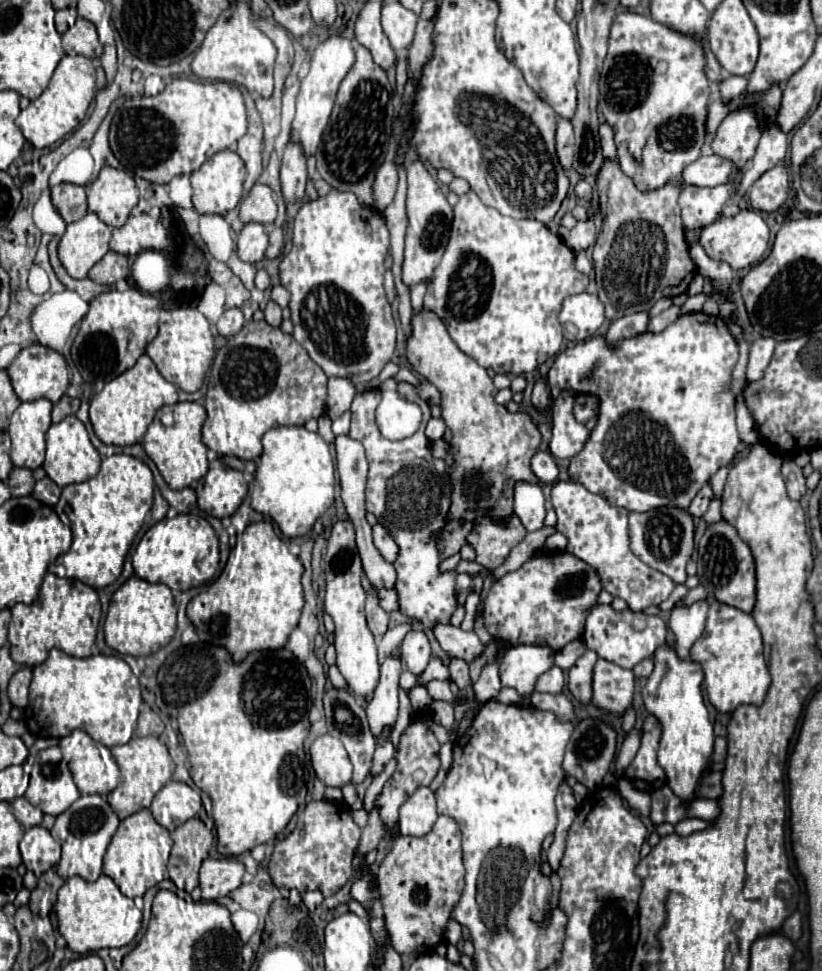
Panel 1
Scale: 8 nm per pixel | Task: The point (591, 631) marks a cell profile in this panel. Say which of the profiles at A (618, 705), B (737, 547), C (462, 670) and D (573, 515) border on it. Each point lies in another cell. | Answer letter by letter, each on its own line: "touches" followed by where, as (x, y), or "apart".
A: touches (614, 663)
B: apart
C: apart
D: touches (633, 610)

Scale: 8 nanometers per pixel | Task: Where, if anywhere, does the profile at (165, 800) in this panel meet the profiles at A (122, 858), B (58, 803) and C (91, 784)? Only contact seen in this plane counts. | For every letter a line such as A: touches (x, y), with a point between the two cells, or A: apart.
A: touches (157, 821)
B: apart
C: apart

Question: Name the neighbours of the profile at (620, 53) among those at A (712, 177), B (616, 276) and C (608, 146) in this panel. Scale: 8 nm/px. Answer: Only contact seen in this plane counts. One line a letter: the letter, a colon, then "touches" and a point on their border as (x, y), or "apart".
A: touches (686, 166)
B: touches (636, 184)
C: touches (610, 126)

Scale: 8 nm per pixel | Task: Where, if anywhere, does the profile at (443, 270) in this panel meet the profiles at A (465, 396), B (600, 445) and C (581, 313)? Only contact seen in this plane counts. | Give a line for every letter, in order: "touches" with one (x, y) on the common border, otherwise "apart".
A: touches (452, 338)
B: touches (557, 353)
C: touches (560, 310)

